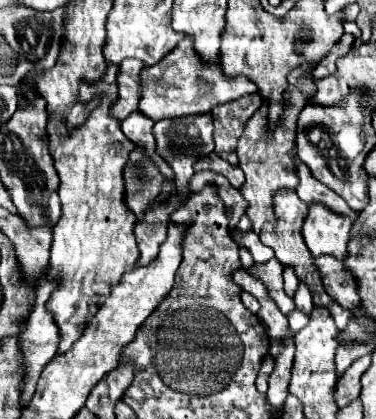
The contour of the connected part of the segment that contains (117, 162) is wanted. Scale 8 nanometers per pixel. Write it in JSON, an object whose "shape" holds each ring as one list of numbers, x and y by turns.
{"shape":[[108,64,106,74,98,82,84,82,80,86,80,102,88,104,94,96,100,96,100,104,82,126,66,128,62,120,49,120,47,124,48,139,58,135,62,142,62,152,54,154,60,176,58,196,62,202,62,218,54,226,48,268,48,274,58,278,58,290,48,300,48,310,54,314,62,338,58,352,68,352,88,328,88,300,92,296,104,300,110,294,110,288,118,284,122,274,133,268,140,258,134,238,136,216,124,202,124,166,134,144,122,134,120,122,110,116,110,108,114,106,114,100,118,100,118,72,118,66]]}

